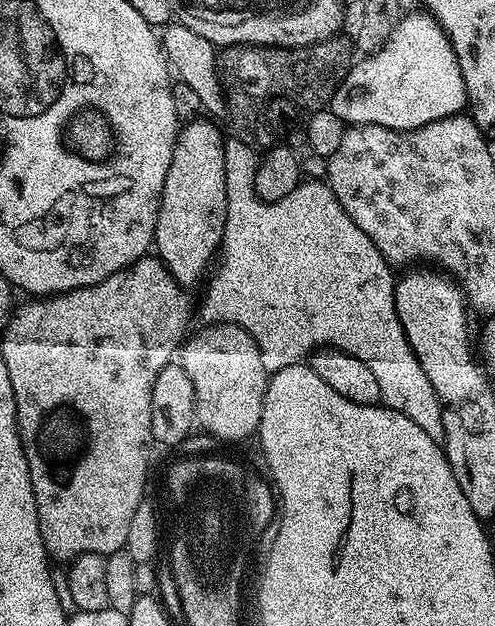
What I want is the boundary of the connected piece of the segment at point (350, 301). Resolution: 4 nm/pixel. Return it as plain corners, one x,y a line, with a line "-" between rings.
237,138
226,140
226,149
224,150
224,174
226,175
226,189
228,190
226,225
222,235
220,259
217,261
217,264
219,263
218,269
216,269
216,264
213,269
213,272
215,271
214,277
212,277
212,272
209,277
209,280
211,279
210,285
207,286
206,293
202,296
201,323
206,326
212,324
235,324
240,326
256,342
256,346
260,350
260,362
264,362
264,370
267,374
284,370
284,366
301,364
315,350
322,350
327,346
336,348
339,352
346,352
352,358
360,358
360,362
364,362
364,366
368,366
368,370
372,370
372,374
376,374
376,382
380,382
381,403
387,408
412,418
412,422
416,422
416,426
420,426
420,430
424,430
424,434
428,434
428,438
441,442
444,438
444,418
442,417
440,398
436,394
432,382
428,382
416,354
412,354
412,346
408,346
404,326
400,326
400,318
394,309
396,276
391,265
387,264
386,259
380,254
380,250
376,250
376,246
372,246
372,238
368,238
368,234
364,234
364,230
360,230
360,226
356,226
356,222
352,222
352,218
348,218
344,206
340,206
340,202
329,184
310,178
298,184
296,190
292,190
292,194
288,194
288,198
280,198
280,202
264,202
260,199
256,194
256,170
258,169
259,159
259,153
247,141

